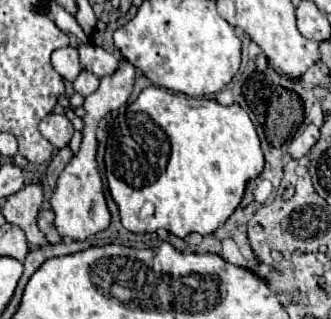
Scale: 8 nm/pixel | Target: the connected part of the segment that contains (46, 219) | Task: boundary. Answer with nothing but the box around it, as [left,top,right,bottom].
[37,209,61,243]

